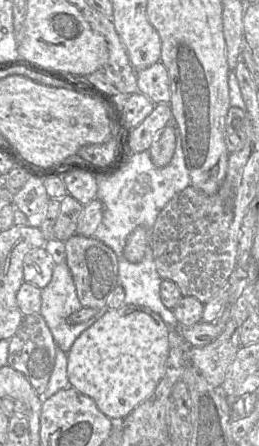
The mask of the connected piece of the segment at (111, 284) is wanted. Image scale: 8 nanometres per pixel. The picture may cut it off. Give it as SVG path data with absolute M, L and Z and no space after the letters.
M75 234L65 242L65 261L71 272L77 297L82 307L105 310L108 299L119 286L118 257L115 252L97 238Z

